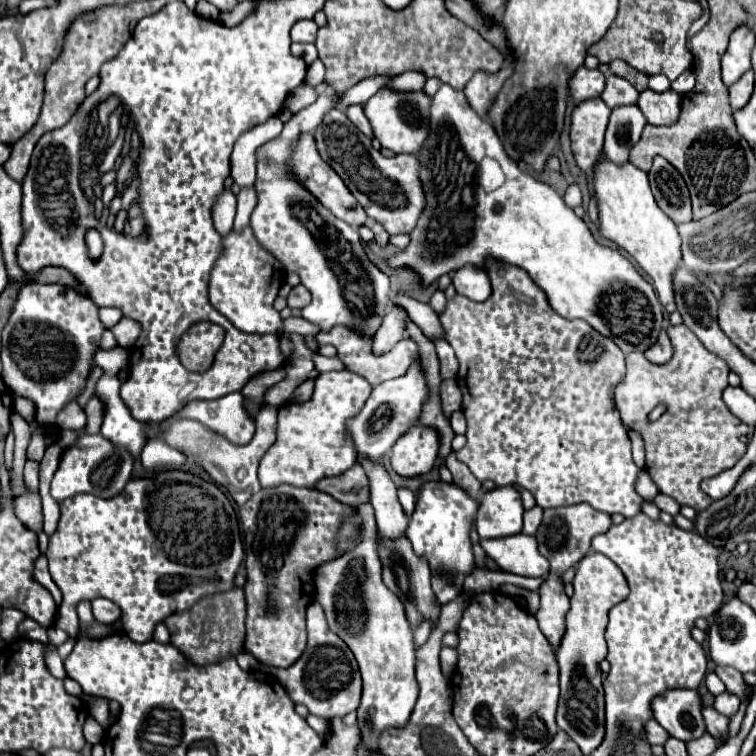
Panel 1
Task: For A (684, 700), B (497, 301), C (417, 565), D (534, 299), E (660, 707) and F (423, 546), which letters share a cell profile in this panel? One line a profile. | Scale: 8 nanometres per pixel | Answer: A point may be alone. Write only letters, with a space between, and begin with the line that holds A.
A E
B D
C
F

